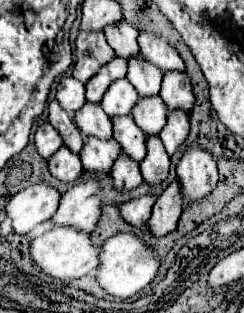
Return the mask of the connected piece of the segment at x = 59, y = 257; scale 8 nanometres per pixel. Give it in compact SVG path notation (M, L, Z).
M54 227L52 231L36 237L30 245L30 255L32 255L34 263L46 275L58 277L62 281L80 279L80 277L96 271L98 269L98 253L100 253L100 249L92 241L92 235L82 233L80 229L74 229L74 227Z

